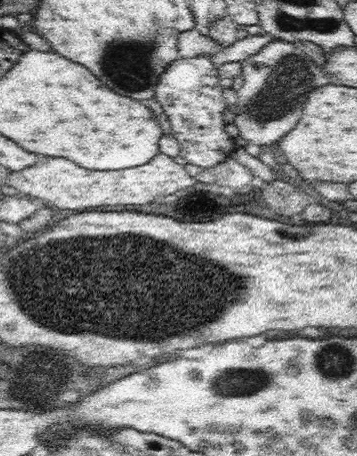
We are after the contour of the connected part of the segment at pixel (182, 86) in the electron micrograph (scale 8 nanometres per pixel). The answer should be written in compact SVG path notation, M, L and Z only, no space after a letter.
M198 55L189 59L178 58L165 68L155 88L156 98L162 105L163 113L170 121L171 134L179 142L179 155L186 158L190 164L209 169L224 162L239 147L234 143L234 138L226 132L226 122L222 117L227 107L226 101L222 97L224 92L208 92L208 94L202 92L204 86L219 86L220 79L218 78L217 67L212 63L210 55Z

